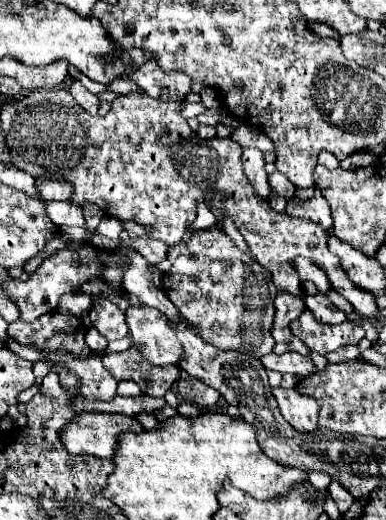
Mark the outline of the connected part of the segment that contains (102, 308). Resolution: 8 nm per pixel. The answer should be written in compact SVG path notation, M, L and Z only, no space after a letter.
M107 299L93 301L93 307L89 311L93 327L107 339L123 339L127 337L127 325L125 325L125 315L119 311L119 307Z

